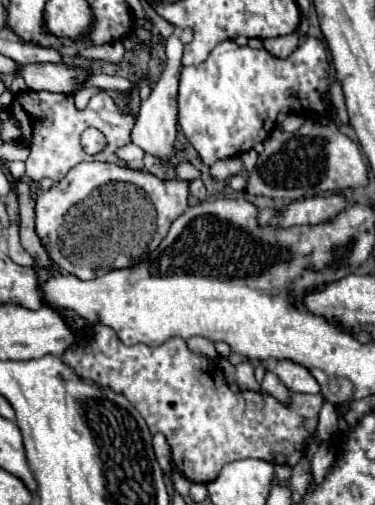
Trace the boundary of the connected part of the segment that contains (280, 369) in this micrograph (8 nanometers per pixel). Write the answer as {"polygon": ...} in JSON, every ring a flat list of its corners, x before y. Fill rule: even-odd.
{"polygon":[[278,361,274,365,274,373,282,379,282,383,296,393,320,393,318,381,310,375,310,371,304,365,298,365,294,361]]}

